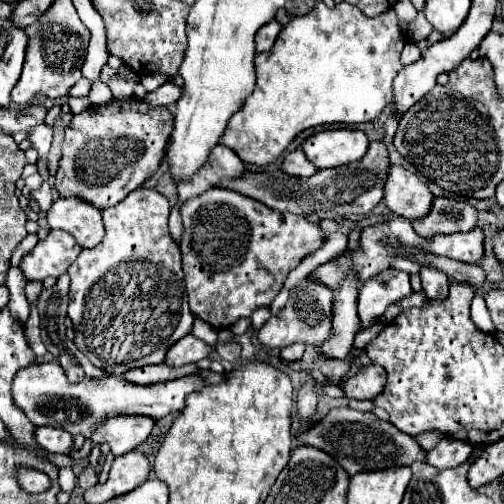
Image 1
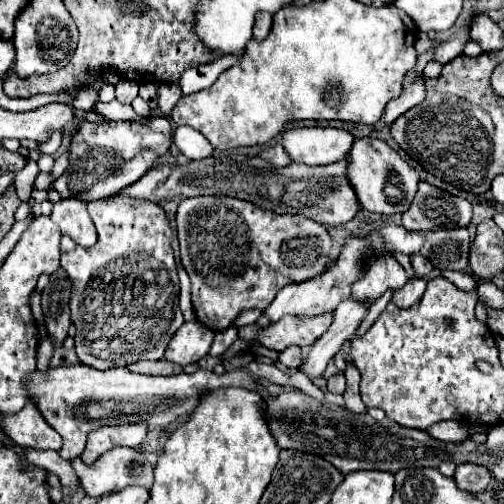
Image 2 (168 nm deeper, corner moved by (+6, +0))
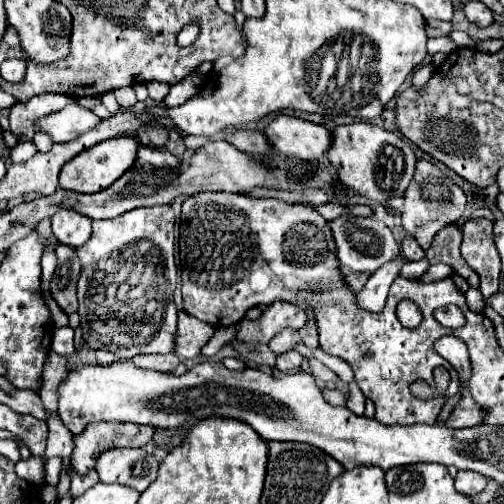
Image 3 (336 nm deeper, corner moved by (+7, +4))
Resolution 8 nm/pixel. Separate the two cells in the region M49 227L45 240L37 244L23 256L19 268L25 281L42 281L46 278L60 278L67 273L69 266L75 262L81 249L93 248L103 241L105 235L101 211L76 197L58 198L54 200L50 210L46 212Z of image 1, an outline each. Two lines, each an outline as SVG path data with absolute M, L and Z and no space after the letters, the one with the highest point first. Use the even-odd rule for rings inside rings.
M59 197L46 214L51 229L73 235L82 249L93 248L103 241L105 228L101 211L84 200Z
M49 229L48 232L45 240L38 240L18 265L25 281L58 279L79 257L82 246L73 235L58 229Z

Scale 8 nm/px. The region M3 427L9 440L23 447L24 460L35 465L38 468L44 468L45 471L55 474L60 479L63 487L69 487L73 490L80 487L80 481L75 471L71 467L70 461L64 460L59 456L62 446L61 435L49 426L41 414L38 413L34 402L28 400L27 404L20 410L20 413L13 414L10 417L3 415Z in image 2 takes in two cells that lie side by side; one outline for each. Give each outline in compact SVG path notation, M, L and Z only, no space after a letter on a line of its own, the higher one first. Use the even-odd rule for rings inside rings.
M30 400L20 413L10 417L3 415L3 427L9 440L22 447L58 451L62 446L61 435L45 422Z
M23 447L24 460L35 465L38 468L44 468L45 471L55 474L60 479L63 487L69 487L73 490L80 487L80 481L75 471L71 467L70 461L64 460L59 456L59 451L55 450L37 450L32 447Z

